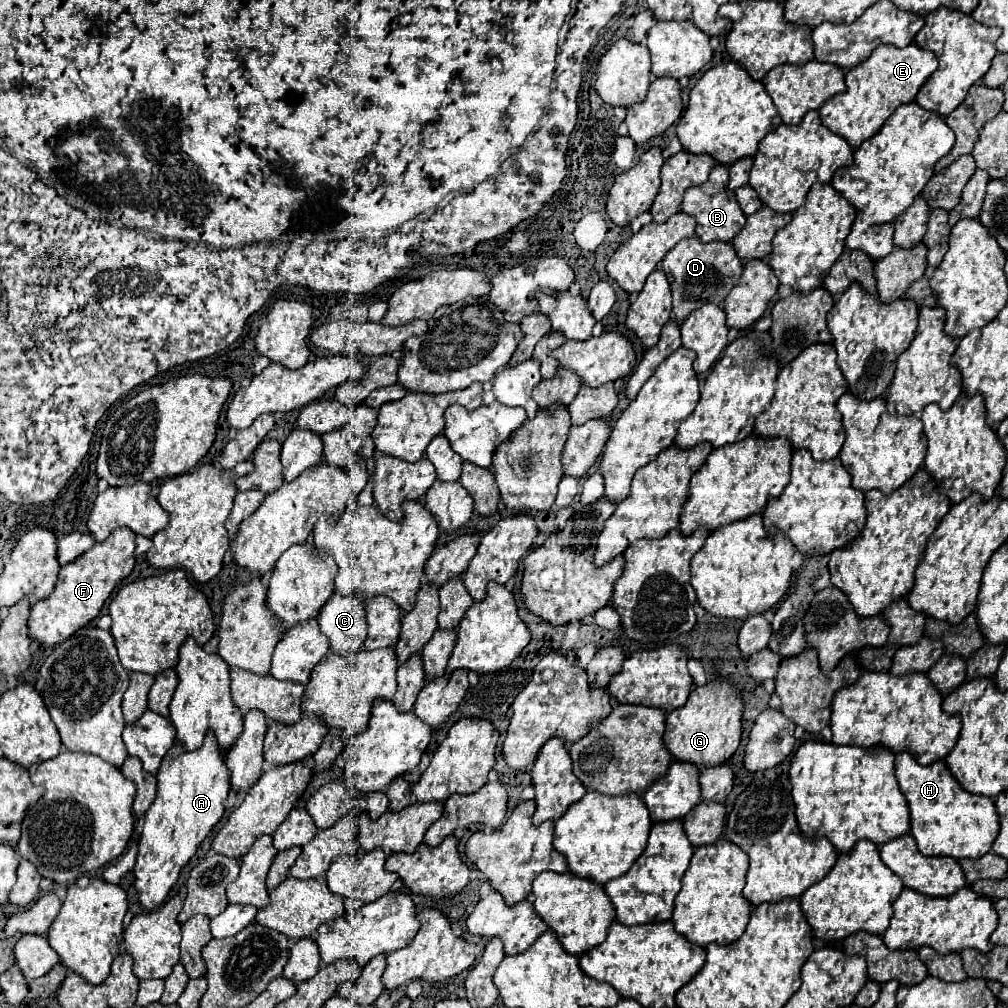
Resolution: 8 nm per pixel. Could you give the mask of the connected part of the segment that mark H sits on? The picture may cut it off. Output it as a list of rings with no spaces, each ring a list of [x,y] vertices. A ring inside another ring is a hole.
[[[897,752],[895,776],[901,792],[911,808],[911,834],[917,840],[919,852],[925,856],[981,858],[991,850],[999,832],[999,816],[995,800],[983,794],[971,794],[955,780],[943,760],[921,766],[913,752]]]

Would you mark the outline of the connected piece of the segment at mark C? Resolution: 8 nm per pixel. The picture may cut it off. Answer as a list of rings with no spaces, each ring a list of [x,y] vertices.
[[[335,592],[321,608],[317,620],[321,632],[329,638],[333,652],[347,656],[363,646],[365,610],[357,596],[343,596],[341,592]]]

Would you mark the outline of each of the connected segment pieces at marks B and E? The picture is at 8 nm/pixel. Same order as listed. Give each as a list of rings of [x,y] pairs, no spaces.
[[[717,164],[711,170],[711,176],[709,176],[709,180],[705,184],[691,186],[685,192],[681,210],[691,214],[697,220],[697,230],[695,232],[705,242],[709,242],[709,240],[725,240],[725,242],[729,242],[745,226],[745,214],[743,214],[741,206],[737,204],[735,194],[729,188],[727,182],[729,182],[729,168],[725,164]]]
[[[911,42],[905,48],[895,48],[889,44],[881,44],[873,50],[873,54],[847,70],[845,84],[847,92],[829,98],[821,108],[821,122],[835,134],[843,136],[853,148],[859,148],[861,142],[869,140],[873,134],[881,130],[885,120],[893,114],[899,104],[913,102],[921,84],[937,70],[937,58],[933,52],[919,48]]]

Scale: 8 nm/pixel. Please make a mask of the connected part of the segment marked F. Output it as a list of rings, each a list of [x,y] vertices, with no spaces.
[[[117,528],[107,540],[95,542],[93,548],[87,550],[83,556],[65,564],[59,572],[59,580],[51,596],[37,600],[31,606],[31,620],[29,620],[31,638],[41,644],[55,646],[61,640],[73,636],[81,626],[89,624],[99,614],[99,610],[103,608],[105,600],[115,590],[115,586],[131,574],[135,566],[133,552],[135,552],[133,530]]]

